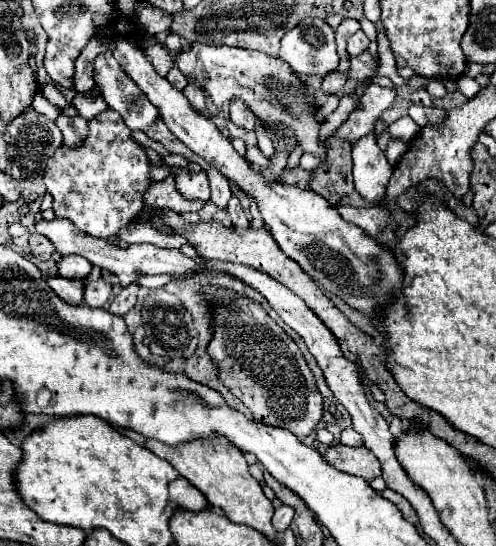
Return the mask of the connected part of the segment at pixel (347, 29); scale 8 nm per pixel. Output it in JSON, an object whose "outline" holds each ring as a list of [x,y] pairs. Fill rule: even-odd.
{"outline":[[[342,19],[342,23],[338,25],[338,29],[336,29],[336,45],[338,45],[338,55],[342,59],[350,57],[350,53],[346,53],[346,41],[358,29],[360,29],[360,23],[356,19]]]}

